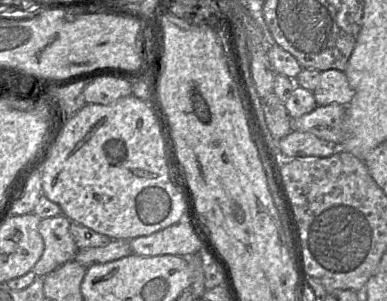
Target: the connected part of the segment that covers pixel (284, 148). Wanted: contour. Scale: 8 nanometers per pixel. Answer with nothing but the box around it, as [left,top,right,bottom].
[278,131,339,157]

